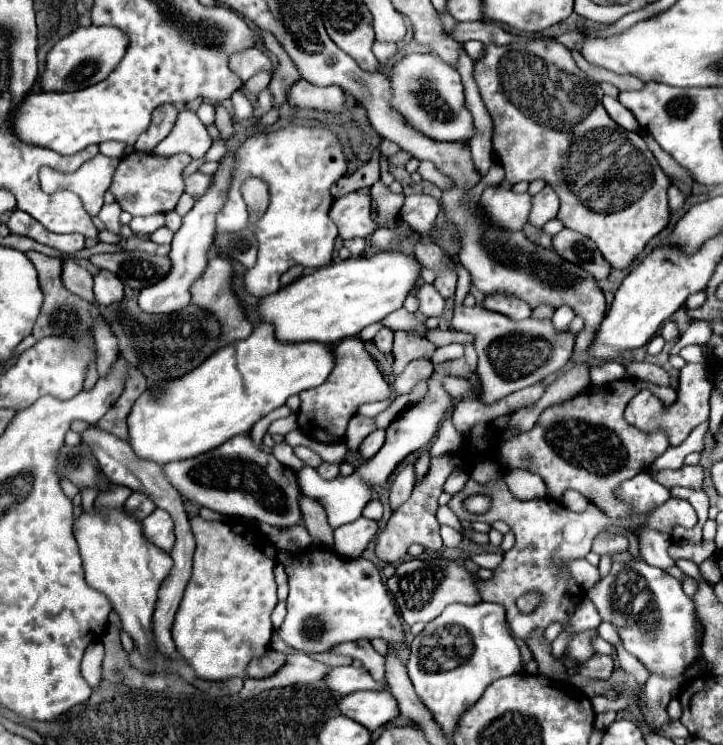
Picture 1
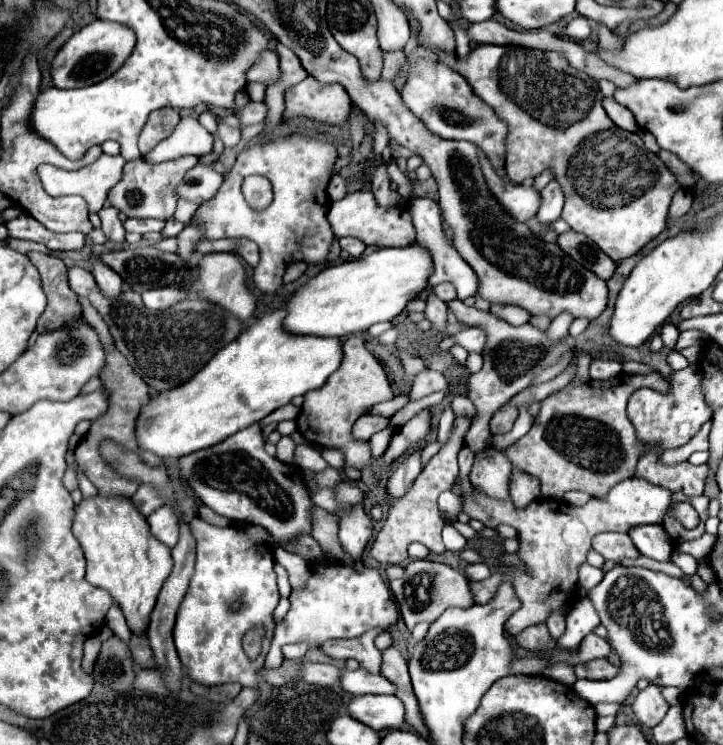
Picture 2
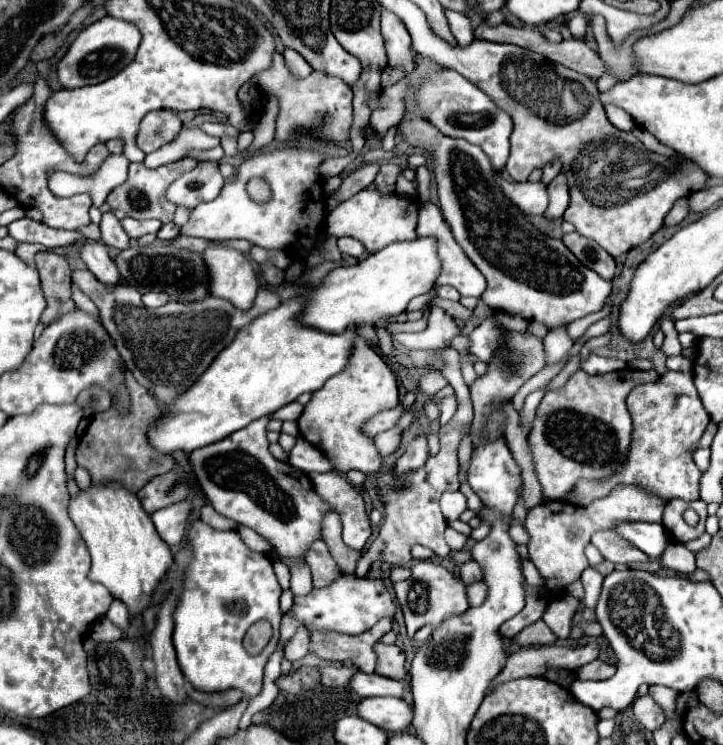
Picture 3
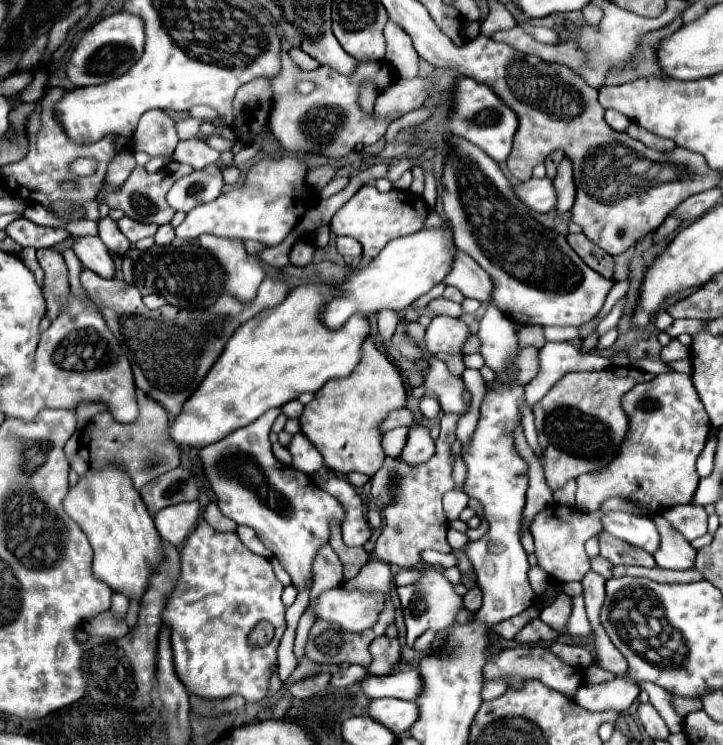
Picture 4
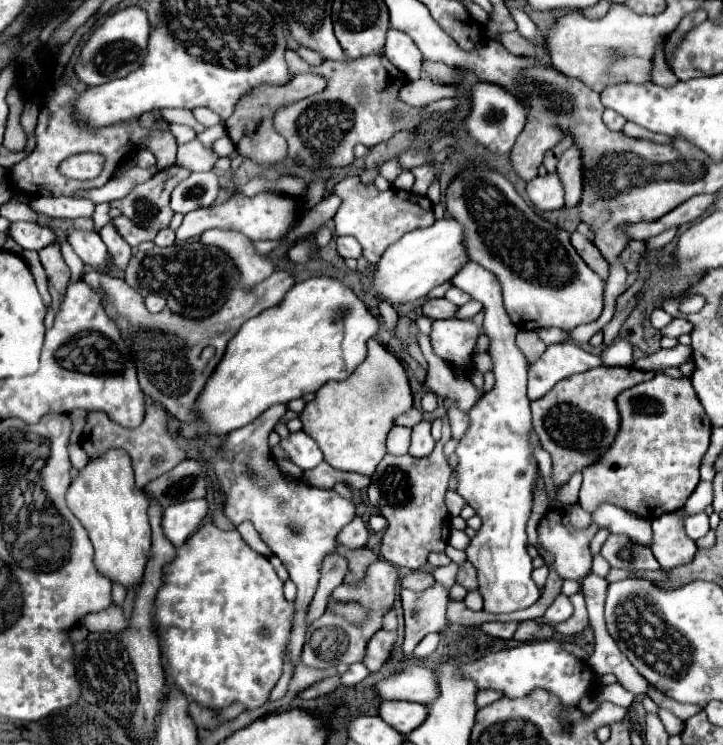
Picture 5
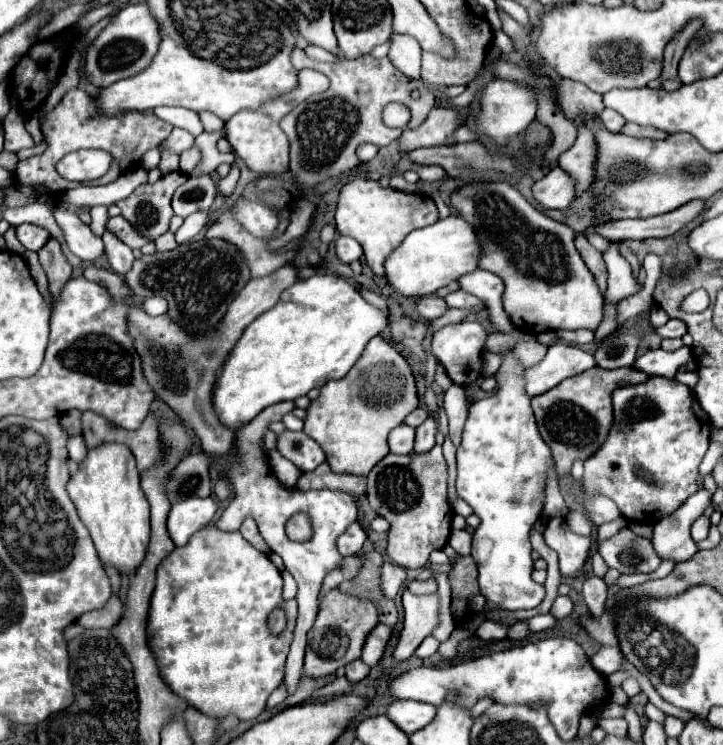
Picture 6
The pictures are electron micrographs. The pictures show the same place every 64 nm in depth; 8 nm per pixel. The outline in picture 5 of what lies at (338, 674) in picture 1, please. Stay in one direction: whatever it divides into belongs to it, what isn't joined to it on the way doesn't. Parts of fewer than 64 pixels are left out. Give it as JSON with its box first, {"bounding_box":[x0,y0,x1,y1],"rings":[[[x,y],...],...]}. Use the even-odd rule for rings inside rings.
{"bounding_box":[376,666,440,704],"rings":[[[410,666],[378,682],[376,690],[384,700],[410,700],[420,704],[432,704],[440,696],[436,676],[438,674],[432,668]]]}

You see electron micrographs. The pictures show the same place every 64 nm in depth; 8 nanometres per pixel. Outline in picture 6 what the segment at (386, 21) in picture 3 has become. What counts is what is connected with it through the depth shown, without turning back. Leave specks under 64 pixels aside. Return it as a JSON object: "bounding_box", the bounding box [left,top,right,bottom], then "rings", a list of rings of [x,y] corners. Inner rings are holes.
{"bounding_box":[388,36,420,78],"rings":[[[392,36],[388,58],[408,78],[420,78],[420,54],[420,44],[410,36]]]}

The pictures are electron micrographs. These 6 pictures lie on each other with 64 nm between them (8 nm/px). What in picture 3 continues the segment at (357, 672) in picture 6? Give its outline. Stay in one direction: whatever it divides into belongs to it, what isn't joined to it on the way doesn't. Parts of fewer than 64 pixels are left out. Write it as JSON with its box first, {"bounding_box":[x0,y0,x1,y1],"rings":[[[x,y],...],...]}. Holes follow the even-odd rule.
{"bounding_box":[322,666,358,688],"rings":[[[332,666],[322,668],[322,684],[324,686],[332,686],[332,688],[346,686],[356,672],[358,672],[356,666],[350,666],[350,668],[346,668],[346,666],[340,666],[340,668],[332,668]]]}

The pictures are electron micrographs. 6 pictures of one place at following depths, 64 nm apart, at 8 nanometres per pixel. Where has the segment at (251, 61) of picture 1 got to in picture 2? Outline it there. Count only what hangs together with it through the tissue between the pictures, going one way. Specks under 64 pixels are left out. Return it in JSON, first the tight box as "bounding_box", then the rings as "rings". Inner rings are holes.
{"bounding_box":[248,50,280,86],"rings":[[[266,50],[260,62],[256,62],[248,72],[248,82],[262,82],[264,86],[280,80],[280,58],[274,50]]]}

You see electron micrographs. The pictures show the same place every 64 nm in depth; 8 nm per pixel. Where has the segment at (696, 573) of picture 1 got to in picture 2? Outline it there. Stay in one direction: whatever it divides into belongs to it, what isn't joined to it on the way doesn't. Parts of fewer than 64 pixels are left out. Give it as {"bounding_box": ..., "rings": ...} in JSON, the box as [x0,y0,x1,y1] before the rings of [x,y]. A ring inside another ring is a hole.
{"bounding_box":[670,550,696,576],"rings":[[[672,550],[672,554],[670,554],[670,562],[672,564],[676,564],[684,574],[688,574],[688,576],[692,576],[692,574],[696,574],[696,560],[694,560],[694,556],[690,556],[690,554],[684,554],[684,552],[678,552],[678,550]]]}

